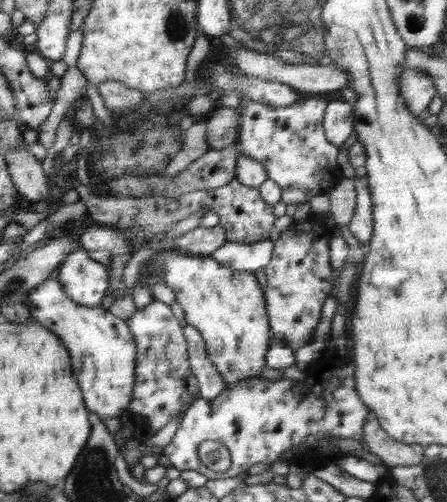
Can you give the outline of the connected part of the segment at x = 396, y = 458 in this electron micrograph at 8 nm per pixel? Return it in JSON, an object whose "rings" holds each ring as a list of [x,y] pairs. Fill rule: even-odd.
{"rings":[[[371,410],[368,421],[365,423],[362,443],[374,455],[381,459],[382,465],[387,468],[396,466],[416,466],[424,456],[425,450],[422,445],[404,444],[382,430],[376,414]]]}

